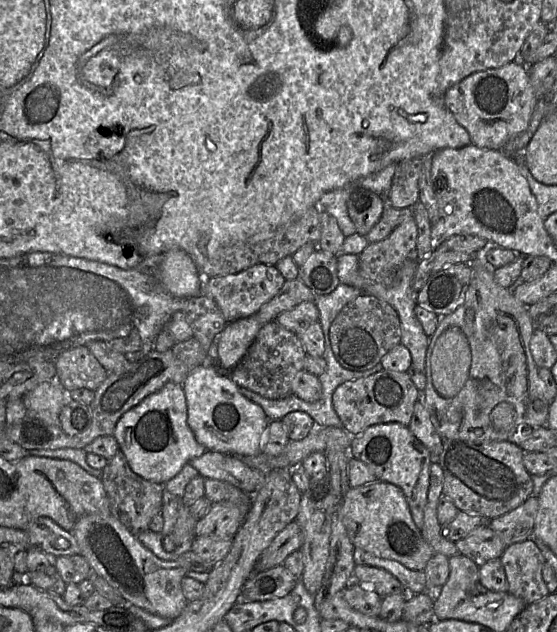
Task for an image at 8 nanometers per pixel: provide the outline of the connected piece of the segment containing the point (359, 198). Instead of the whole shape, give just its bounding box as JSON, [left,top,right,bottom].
[347,188,385,236]

